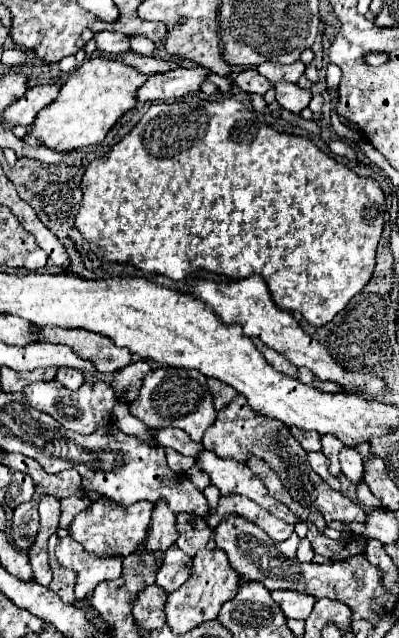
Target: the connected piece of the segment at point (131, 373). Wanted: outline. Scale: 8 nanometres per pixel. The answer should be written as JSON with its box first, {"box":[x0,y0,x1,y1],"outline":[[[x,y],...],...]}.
{"box":[110,360,150,404],"outline":[[[136,360],[132,364],[128,364],[126,368],[114,372],[114,378],[110,380],[116,398],[118,400],[126,400],[130,404],[130,400],[138,398],[138,392],[142,388],[142,380],[144,376],[150,372],[150,362],[148,360]]]}

